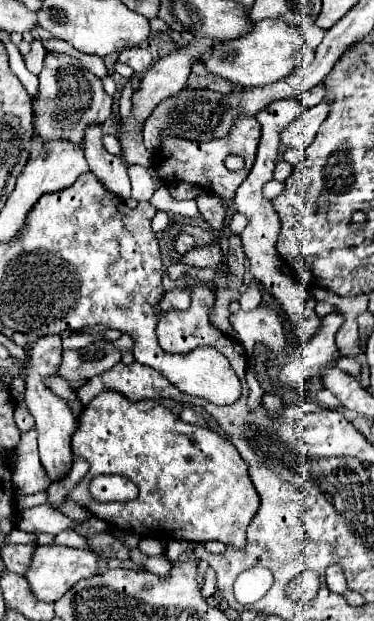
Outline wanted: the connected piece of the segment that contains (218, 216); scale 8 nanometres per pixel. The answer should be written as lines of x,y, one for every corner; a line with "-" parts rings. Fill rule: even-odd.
202,191
196,198
196,202
198,202
198,210
206,218
206,222
214,230
220,230
222,222
224,222
224,214
226,214
226,208
224,208
222,200
208,191

